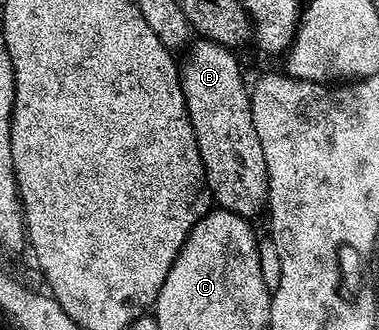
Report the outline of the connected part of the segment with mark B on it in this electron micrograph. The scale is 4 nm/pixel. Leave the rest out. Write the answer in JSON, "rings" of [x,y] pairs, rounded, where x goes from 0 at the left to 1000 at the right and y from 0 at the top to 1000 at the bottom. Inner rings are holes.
{"rings":[[[517,118],[491,148],[493,173],[478,182],[478,252],[488,285],[488,321],[520,418],[520,455],[541,515],[546,570],[557,603],[575,627],[604,636],[628,655],[673,661],[704,627],[704,506],[689,430],[678,421],[678,391],[668,385],[662,342],[662,282],[654,245],[641,245],[641,218],[631,209],[631,182],[617,155],[557,121]]]}

